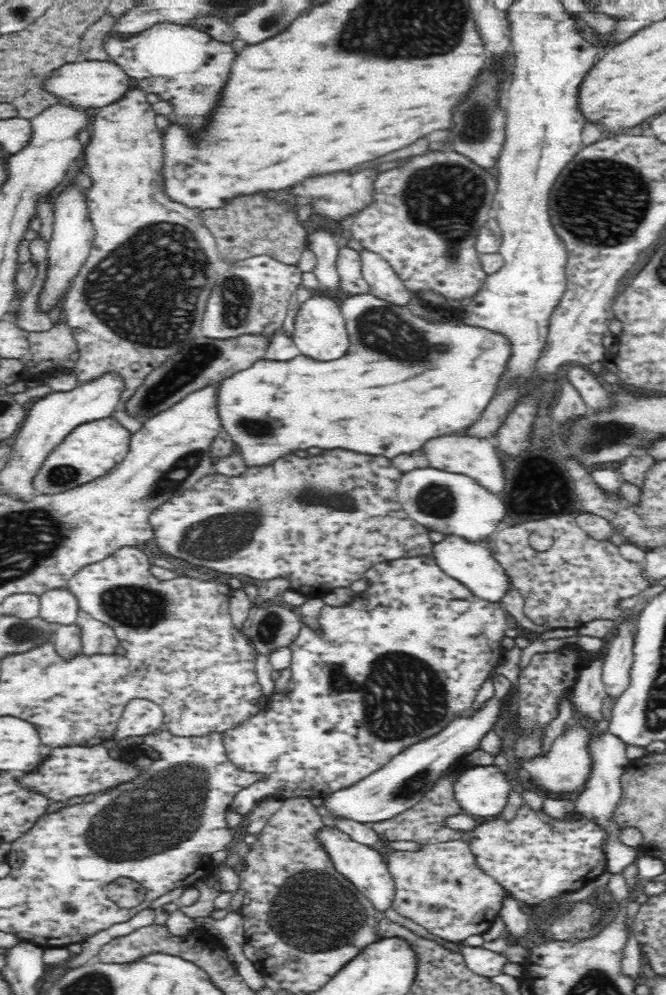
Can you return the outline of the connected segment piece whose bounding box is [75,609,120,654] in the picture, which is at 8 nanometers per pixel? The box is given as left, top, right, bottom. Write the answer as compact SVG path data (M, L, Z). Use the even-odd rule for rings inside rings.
M83 609L79 610L75 624L80 625L83 653L108 654L110 653L108 650L114 650L114 646L120 646L118 640L114 638L114 634L112 634L112 628L92 618Z

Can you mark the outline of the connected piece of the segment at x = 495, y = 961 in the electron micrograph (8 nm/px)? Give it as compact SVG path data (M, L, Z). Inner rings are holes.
M462 946L461 953L468 969L490 978L502 974L509 961L504 953L480 946Z

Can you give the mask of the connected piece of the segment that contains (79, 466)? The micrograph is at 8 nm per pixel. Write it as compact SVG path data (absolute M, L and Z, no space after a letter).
M114 416L79 424L46 457L34 478L35 489L42 494L58 494L106 474L126 456L133 437Z

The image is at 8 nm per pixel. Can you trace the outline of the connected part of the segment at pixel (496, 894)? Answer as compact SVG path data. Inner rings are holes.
M464 838L422 845L420 852L394 850L386 858L386 866L395 882L392 908L444 940L462 942L467 936L482 935L498 916L505 899L503 886L478 867Z

